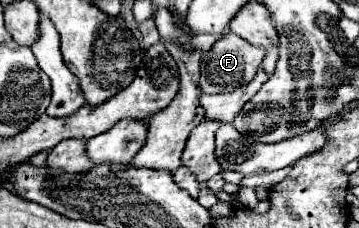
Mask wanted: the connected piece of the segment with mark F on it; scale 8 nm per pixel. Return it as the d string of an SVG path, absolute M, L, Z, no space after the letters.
M228 32L228 34L222 34L222 38L206 52L202 54L202 64L200 64L200 70L202 70L202 76L200 76L200 88L204 94L220 94L220 92L232 92L234 88L242 88L246 86L258 66L262 64L264 60L264 50L262 48L256 48L252 46L250 42L246 42L244 38Z

